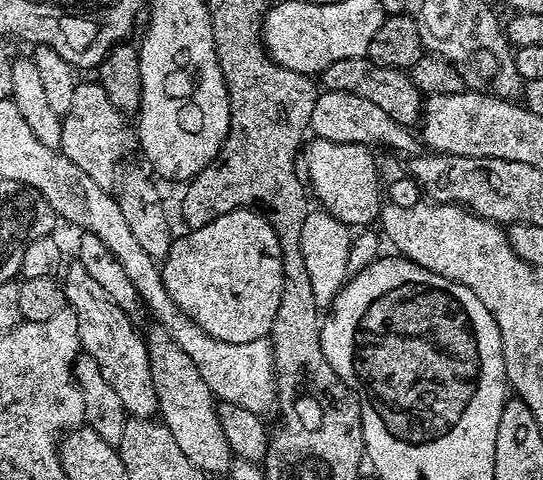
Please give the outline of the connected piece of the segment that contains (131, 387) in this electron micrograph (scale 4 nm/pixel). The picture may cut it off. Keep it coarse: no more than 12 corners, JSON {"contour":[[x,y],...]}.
{"contour":[[76,261],[62,275],[83,354],[132,417],[159,412],[137,324]]}

